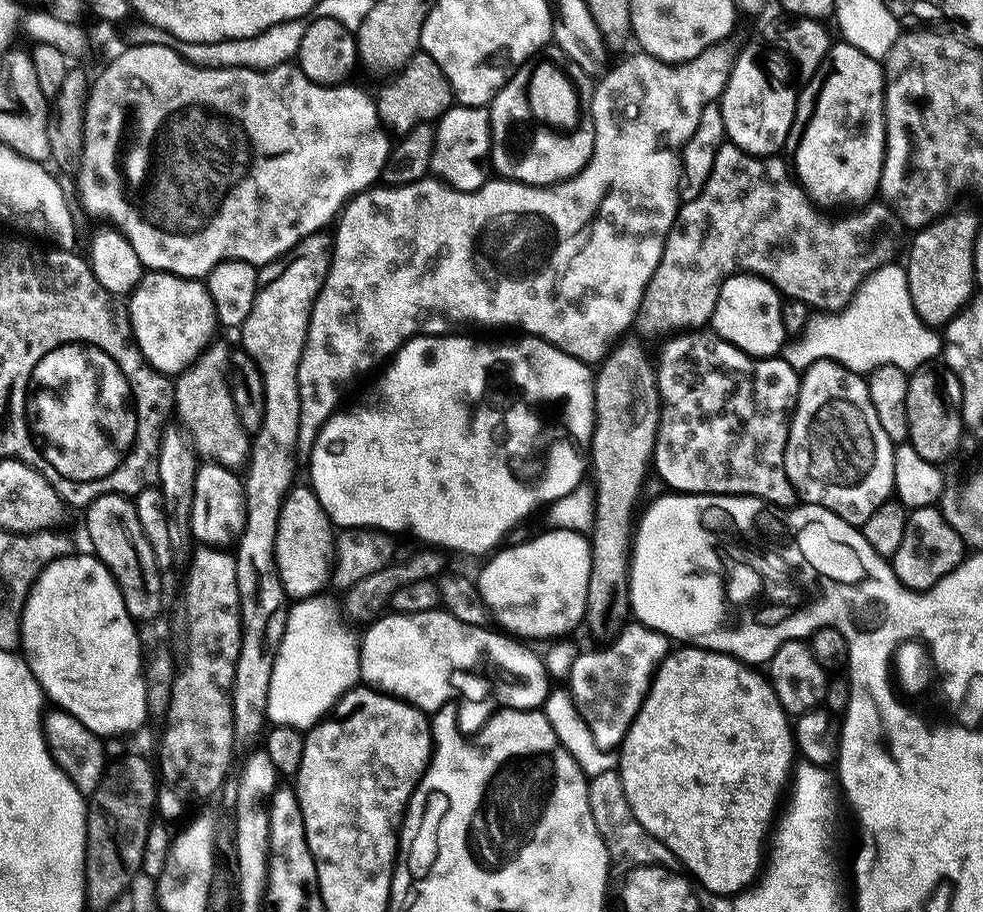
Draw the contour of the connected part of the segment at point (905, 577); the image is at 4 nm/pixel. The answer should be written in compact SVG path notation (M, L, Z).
M939 507L913 508L909 511L906 530L902 534L902 542L898 550L890 558L894 574L907 588L915 592L924 592L927 588L933 588L946 574L960 565L966 558L966 546L962 538L946 522L946 518L940 513Z

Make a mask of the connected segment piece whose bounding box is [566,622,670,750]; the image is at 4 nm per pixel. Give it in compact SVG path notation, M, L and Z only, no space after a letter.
M628 622L609 644L612 644L609 648L600 648L597 652L581 651L577 655L576 661L569 667L566 675L566 687L572 694L578 714L584 719L586 726L590 726L590 734L594 734L594 742L598 742L600 748L616 750L626 738L642 702L650 690L652 680L660 668L660 663L668 657L670 641L667 636L662 635L658 630L648 628L645 624Z

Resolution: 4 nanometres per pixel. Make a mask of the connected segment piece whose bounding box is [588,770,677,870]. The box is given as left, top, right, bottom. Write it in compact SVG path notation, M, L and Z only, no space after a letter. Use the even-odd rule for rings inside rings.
M613 770L591 777L588 781L588 797L590 812L594 814L594 826L598 826L598 834L602 834L613 865L621 864L624 870L628 870L633 865L660 865L672 868L677 863L676 855L662 842L658 842L658 838L649 834L642 822L638 822L638 818L634 816L634 810L626 800L626 790L622 788L619 771Z

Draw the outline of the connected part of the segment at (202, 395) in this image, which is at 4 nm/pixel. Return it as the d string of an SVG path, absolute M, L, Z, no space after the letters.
M219 340L210 342L194 363L177 375L174 408L179 421L188 427L196 450L203 457L234 470L247 461L251 441L234 408L228 367L230 356L229 345Z

